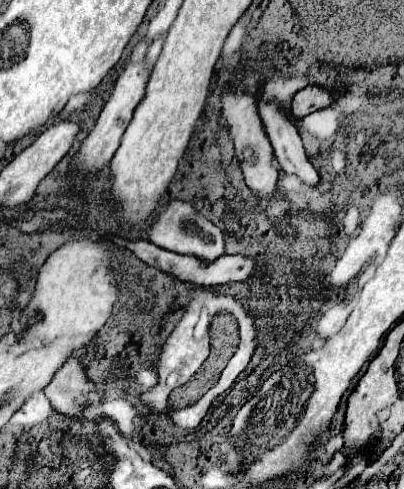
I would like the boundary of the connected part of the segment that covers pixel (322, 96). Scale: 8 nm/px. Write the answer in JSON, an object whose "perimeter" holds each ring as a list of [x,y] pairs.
{"perimeter":[[[307,86],[295,94],[291,114],[295,120],[301,120],[307,114],[313,114],[317,110],[331,106],[333,100],[335,100],[335,92],[329,92],[321,86]]]}

